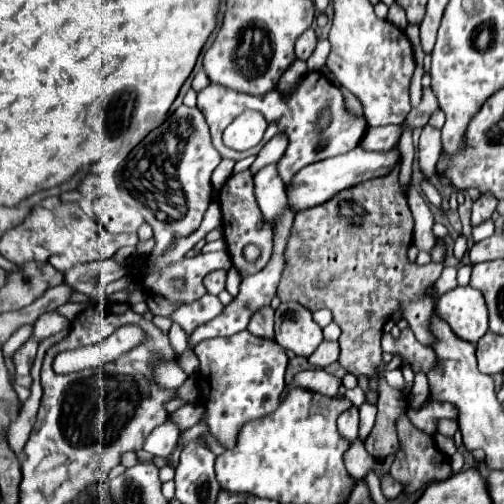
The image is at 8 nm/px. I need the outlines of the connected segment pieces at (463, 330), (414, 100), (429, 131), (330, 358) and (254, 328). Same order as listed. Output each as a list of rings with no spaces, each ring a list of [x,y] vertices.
[[[455,287],[441,295],[435,303],[435,313],[459,339],[469,343],[477,343],[489,329],[485,299],[473,287]]]
[[[417,63],[415,73],[413,73],[413,77],[411,77],[411,87],[409,87],[411,105],[413,105],[413,107],[417,107],[419,101],[421,101],[421,77],[423,77],[423,65]]]
[[[425,125],[419,139],[419,165],[425,177],[437,175],[435,163],[439,159],[439,153],[441,153],[441,129]]]
[[[321,341],[321,345],[315,349],[315,353],[309,357],[309,363],[313,367],[327,367],[335,363],[339,357],[339,343],[337,341]]]
[[[263,307],[261,311],[257,311],[247,327],[253,335],[257,337],[265,337],[265,339],[273,339],[273,309],[271,307]]]

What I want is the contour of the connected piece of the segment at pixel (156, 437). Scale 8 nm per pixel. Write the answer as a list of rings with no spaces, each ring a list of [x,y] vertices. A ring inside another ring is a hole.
[[[165,421],[163,425],[159,425],[159,429],[155,429],[147,437],[143,449],[149,451],[149,453],[153,453],[153,455],[159,455],[159,457],[165,457],[167,459],[169,453],[173,451],[173,447],[175,447],[177,439],[179,439],[179,433],[181,431],[179,431],[179,425],[177,423]]]

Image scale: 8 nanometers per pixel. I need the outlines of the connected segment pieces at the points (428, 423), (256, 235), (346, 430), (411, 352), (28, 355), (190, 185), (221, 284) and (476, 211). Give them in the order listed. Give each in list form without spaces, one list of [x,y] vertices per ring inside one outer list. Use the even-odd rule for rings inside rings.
[[[427,401],[419,411],[411,411],[411,423],[431,437],[437,433],[439,419],[455,419],[455,417],[457,417],[457,407],[439,401]]]
[[[245,169],[241,173],[233,173],[225,181],[225,185],[219,189],[219,203],[221,203],[221,215],[223,215],[223,219],[221,219],[223,239],[227,243],[227,253],[233,261],[233,267],[239,271],[241,277],[247,277],[247,275],[261,271],[271,255],[273,229],[271,229],[271,225],[267,225],[267,221],[263,221],[263,215],[259,213],[259,205],[255,201],[255,191],[253,191],[253,175],[249,169]],[[247,243],[255,243],[261,247],[261,257],[257,263],[247,263],[243,259],[243,247]]]
[[[351,407],[347,411],[343,411],[337,419],[337,427],[343,439],[347,439],[349,443],[357,439],[357,431],[359,431],[359,409]]]
[[[409,327],[401,331],[399,339],[385,333],[383,351],[401,357],[401,365],[409,365],[413,373],[425,373],[427,369],[435,369],[435,351],[427,345],[421,345]]]
[[[29,337],[15,353],[13,353],[13,363],[15,363],[15,369],[17,369],[17,375],[29,375],[31,373],[31,365],[33,365],[33,359],[37,355],[37,339],[35,337]]]
[[[187,105],[175,109],[163,125],[153,129],[129,153],[123,169],[119,171],[117,187],[121,189],[125,203],[135,207],[155,231],[155,247],[151,257],[161,257],[173,241],[189,237],[199,229],[209,207],[211,173],[219,161],[221,157],[211,145],[209,125],[205,123],[203,113],[197,107]]]
[[[213,271],[213,273],[209,273],[209,275],[205,277],[205,281],[203,281],[207,293],[219,295],[219,293],[225,289],[225,275],[227,275],[225,271]]]
[[[481,193],[481,197],[473,203],[473,215],[471,215],[471,225],[479,225],[481,221],[489,219],[491,213],[497,207],[497,199],[493,193]]]

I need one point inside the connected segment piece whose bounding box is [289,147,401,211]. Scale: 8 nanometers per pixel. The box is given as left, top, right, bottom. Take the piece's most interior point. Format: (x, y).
(314, 184)

